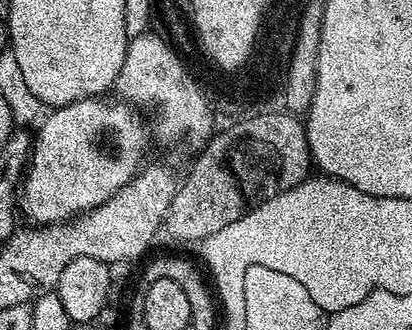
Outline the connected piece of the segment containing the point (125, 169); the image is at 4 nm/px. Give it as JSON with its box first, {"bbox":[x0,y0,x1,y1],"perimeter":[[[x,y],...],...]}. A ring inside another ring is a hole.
{"bbox":[20,97,150,225],"perimeter":[[[89,97],[76,103],[60,105],[51,108],[41,118],[37,126],[38,134],[35,132],[32,137],[30,164],[20,190],[20,213],[25,220],[26,217],[30,220],[27,222],[34,225],[56,225],[59,221],[68,221],[79,213],[86,213],[89,209],[97,209],[138,176],[147,160],[146,148],[150,145],[150,133],[142,122],[143,114],[121,99],[106,100],[110,99]]]}

